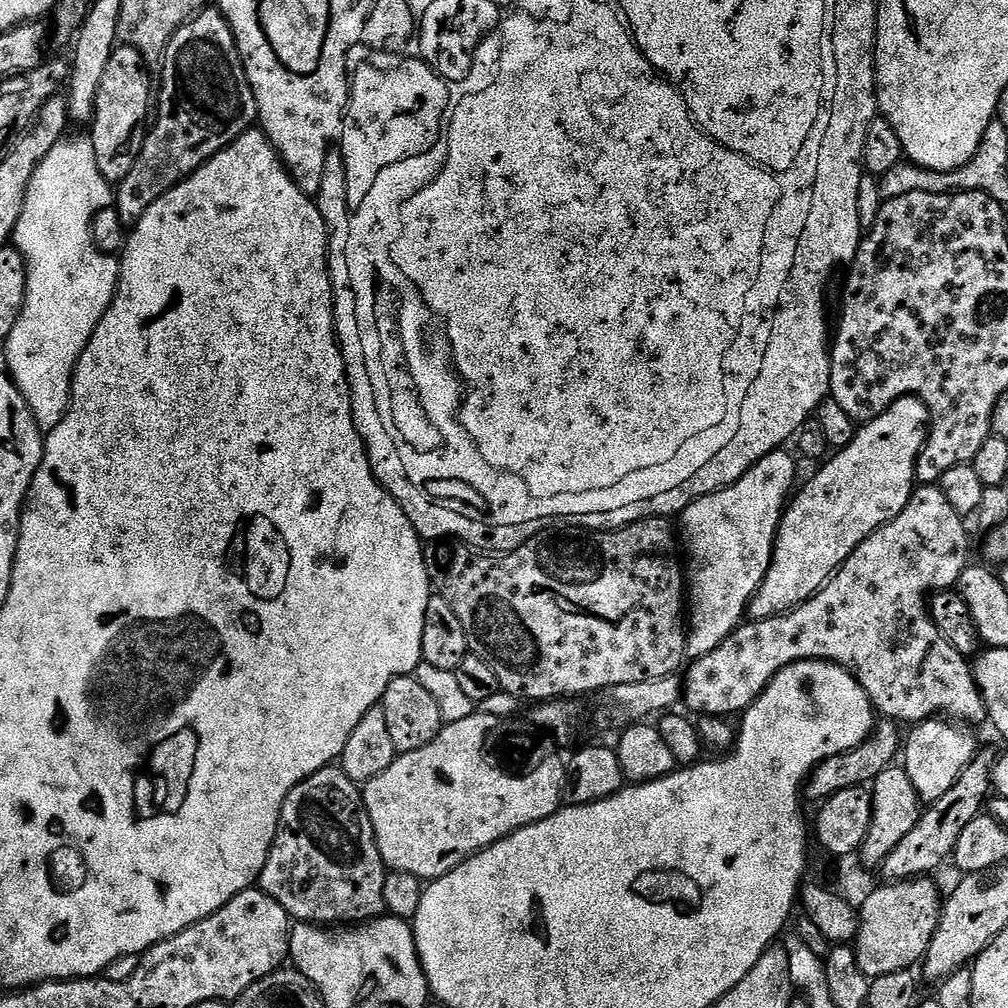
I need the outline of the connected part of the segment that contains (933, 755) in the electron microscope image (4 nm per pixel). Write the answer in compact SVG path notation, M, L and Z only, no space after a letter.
M944 718L924 720L909 732L912 733L909 736L907 733L902 744L902 767L906 770L910 782L914 782L914 790L920 795L921 801L935 802L942 798L942 794L946 794L946 790L950 790L950 786L954 786L954 782L958 782L962 770L966 770L966 766L970 766L970 762L976 757L978 745L975 738L968 733L971 731L967 727L957 726Z

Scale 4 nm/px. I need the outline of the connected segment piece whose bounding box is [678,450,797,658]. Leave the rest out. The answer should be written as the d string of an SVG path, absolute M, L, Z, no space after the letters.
M788 450L766 454L744 473L741 480L698 498L679 513L678 536L686 557L689 657L710 654L710 650L731 636L745 619L752 596L760 589L760 583L768 573L776 545L776 532L794 492L792 483L796 480L797 457L793 456Z

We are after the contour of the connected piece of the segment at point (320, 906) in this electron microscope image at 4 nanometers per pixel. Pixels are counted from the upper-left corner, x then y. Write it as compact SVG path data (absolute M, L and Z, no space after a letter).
M329 766L294 786L284 800L278 830L266 866L262 866L258 887L281 904L293 921L317 926L348 926L385 915L382 898L385 875L384 860L374 838L374 826L364 809L361 785L354 783L338 766Z

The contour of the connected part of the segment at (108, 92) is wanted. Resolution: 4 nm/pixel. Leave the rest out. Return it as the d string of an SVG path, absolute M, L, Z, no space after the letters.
M120 44L114 50L110 62L106 62L102 86L98 86L96 113L90 121L90 135L98 170L102 170L102 178L106 178L113 186L119 185L120 180L130 174L144 144L145 133L136 131L143 126L144 119L150 116L154 104L154 80L148 77L147 71L149 69L142 54L138 54L138 50L129 44Z

